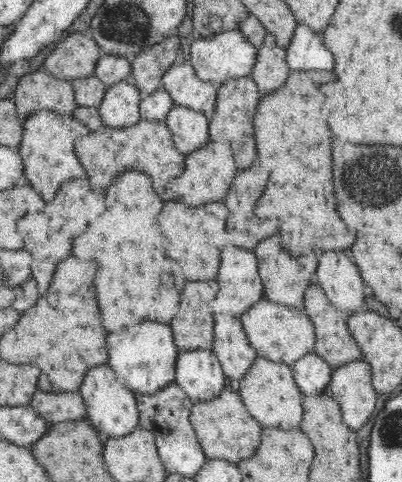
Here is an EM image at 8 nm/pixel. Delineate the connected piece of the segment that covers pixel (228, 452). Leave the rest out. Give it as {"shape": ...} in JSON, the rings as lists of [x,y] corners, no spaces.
{"shape":[[[227,387],[213,400],[193,403],[189,420],[207,459],[221,459],[232,463],[249,459],[261,440],[263,426],[249,414],[241,395]]]}

